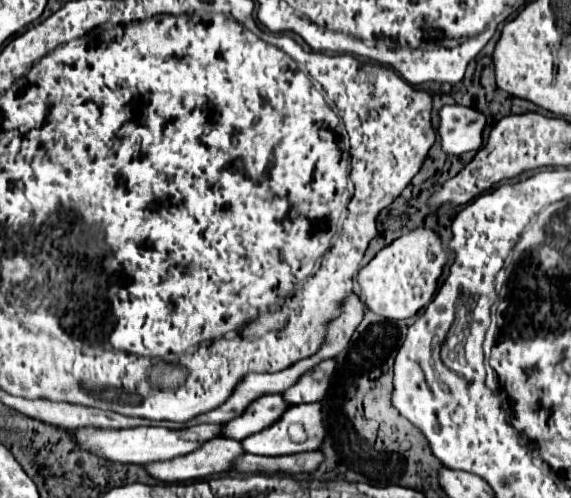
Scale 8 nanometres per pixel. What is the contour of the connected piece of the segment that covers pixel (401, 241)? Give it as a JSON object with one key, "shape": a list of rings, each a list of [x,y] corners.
{"shape":[[[418,228],[406,236],[400,236],[390,246],[382,248],[358,272],[358,284],[364,292],[366,308],[390,320],[402,320],[414,316],[432,300],[438,280],[444,272],[446,260],[448,256],[442,248],[442,240],[434,230]]]}

